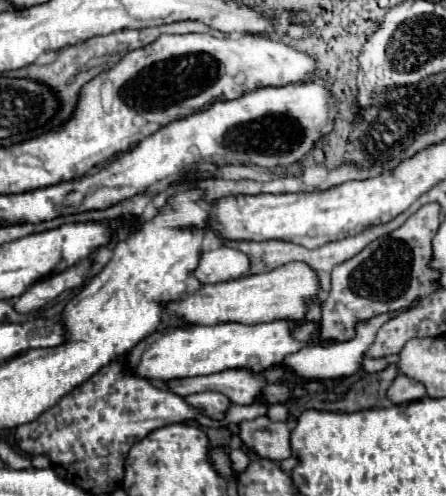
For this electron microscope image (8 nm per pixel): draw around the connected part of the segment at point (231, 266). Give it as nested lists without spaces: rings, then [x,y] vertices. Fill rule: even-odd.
[[[218,247],[212,251],[202,251],[198,267],[192,277],[196,277],[202,285],[216,285],[230,279],[238,279],[248,273],[248,257],[232,247]]]

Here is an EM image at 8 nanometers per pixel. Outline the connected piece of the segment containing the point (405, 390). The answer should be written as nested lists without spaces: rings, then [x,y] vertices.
[[[400,373],[390,391],[388,391],[388,399],[392,403],[408,403],[408,401],[418,401],[418,399],[424,399],[426,397],[426,389],[420,381],[414,381],[410,377],[406,377],[404,373]]]

